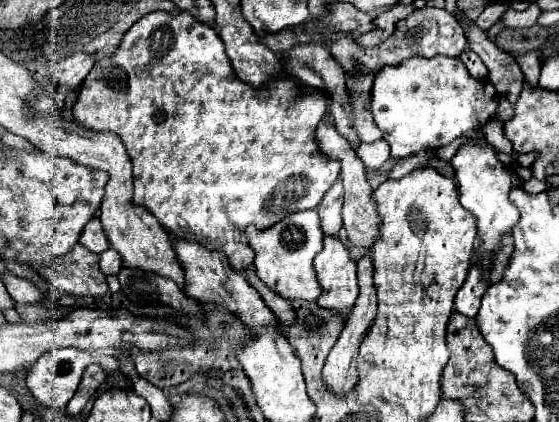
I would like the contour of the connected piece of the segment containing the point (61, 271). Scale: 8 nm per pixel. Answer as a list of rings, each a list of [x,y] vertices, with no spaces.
[[[76,244],[66,256],[60,256],[52,268],[42,266],[38,272],[66,294],[100,298],[108,292],[108,282],[98,266],[98,256],[82,244]]]

